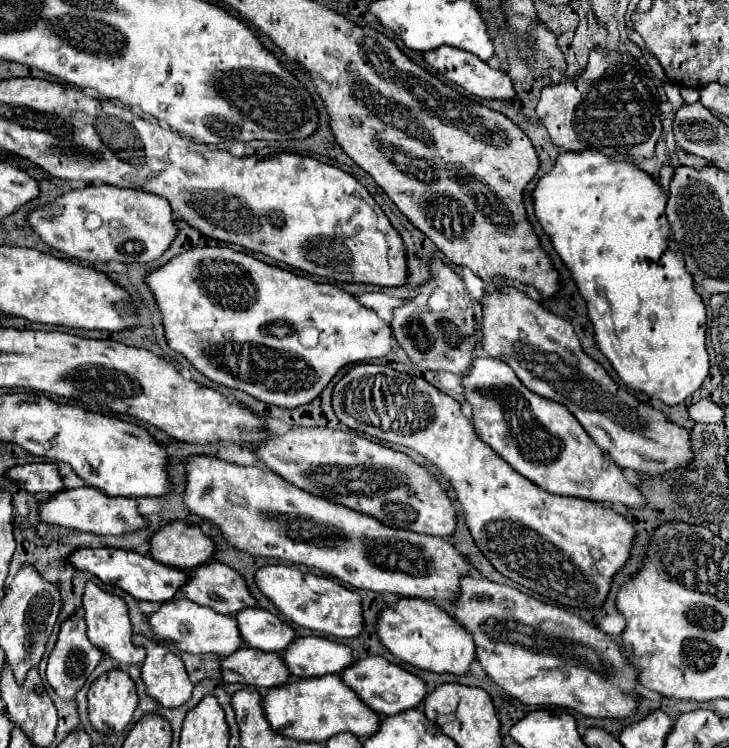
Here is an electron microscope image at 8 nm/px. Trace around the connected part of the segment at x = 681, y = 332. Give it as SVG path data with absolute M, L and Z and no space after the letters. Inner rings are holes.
M590 150L562 152L554 168L538 181L532 198L542 229L554 242L556 252L572 272L588 304L598 348L610 360L618 376L634 390L658 396L668 406L692 396L710 372L710 356L706 352L706 306L702 296L694 290L692 274L684 268L678 244L670 240L672 228L664 214L666 192L662 186L632 162L618 162Z

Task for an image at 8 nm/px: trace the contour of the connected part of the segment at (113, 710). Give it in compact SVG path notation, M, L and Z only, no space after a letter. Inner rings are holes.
M122 670L98 676L88 690L88 714L98 732L120 732L132 718L138 704L136 684Z

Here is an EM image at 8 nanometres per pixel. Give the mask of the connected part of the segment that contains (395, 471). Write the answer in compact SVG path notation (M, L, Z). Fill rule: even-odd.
M292 428L284 436L272 434L256 448L258 458L294 486L374 516L386 526L448 538L456 532L456 516L448 492L410 456L370 442L356 432L328 428Z

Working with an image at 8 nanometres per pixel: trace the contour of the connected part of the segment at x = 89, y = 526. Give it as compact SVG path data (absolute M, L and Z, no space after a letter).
M74 488L54 494L48 502L40 506L40 518L48 524L58 524L64 528L74 528L90 534L112 534L122 536L136 530L144 530L148 520L138 512L134 498L112 498L98 488Z

